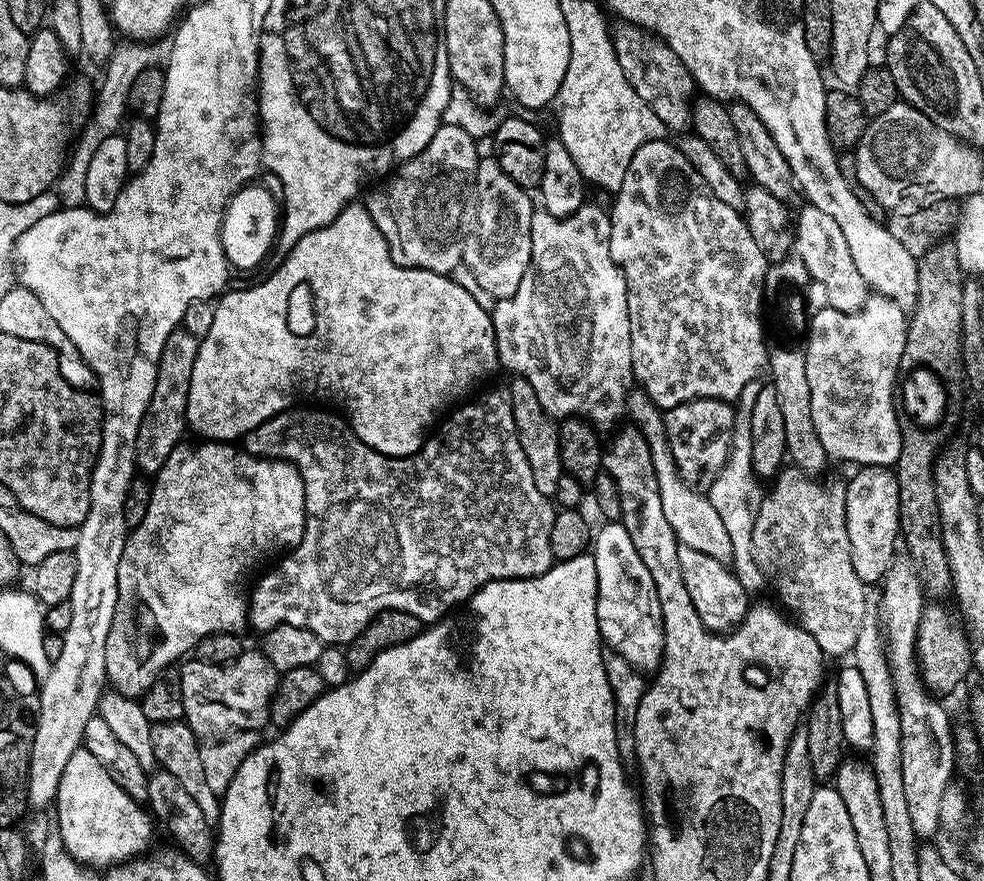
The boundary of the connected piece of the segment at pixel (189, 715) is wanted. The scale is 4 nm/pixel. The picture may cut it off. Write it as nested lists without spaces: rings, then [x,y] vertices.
[[[246,650],[237,660],[229,664],[207,664],[195,658],[188,658],[179,665],[180,677],[182,678],[182,702],[184,703],[184,720],[192,727],[193,732],[203,734],[203,732],[216,732],[212,734],[227,734],[229,732],[251,732],[253,730],[263,729],[263,724],[269,723],[268,711],[272,705],[272,696],[276,693],[276,686],[278,683],[278,673],[274,665],[271,664],[263,651]]]

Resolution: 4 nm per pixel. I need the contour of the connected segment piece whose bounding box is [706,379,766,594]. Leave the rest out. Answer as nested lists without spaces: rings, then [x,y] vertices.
[[[759,379],[751,380],[742,390],[738,401],[736,414],[736,429],[732,432],[732,448],[728,451],[728,461],[722,466],[722,470],[714,478],[714,482],[707,488],[708,501],[718,510],[722,522],[726,525],[726,534],[730,534],[730,546],[734,557],[734,573],[742,586],[749,594],[755,594],[760,584],[765,583],[765,577],[760,572],[752,557],[752,535],[754,534],[754,518],[760,508],[760,502],[766,492],[760,484],[761,477],[757,476],[752,461],[752,435],[750,434],[750,414],[754,410],[754,398],[758,398],[762,384]]]

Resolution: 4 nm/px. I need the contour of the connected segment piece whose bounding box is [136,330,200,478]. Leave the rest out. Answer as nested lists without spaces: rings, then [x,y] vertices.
[[[177,330],[166,338],[162,358],[158,362],[158,378],[154,382],[154,394],[148,403],[146,414],[140,423],[136,439],[136,466],[145,477],[155,477],[162,470],[166,458],[185,439],[186,402],[190,394],[190,373],[194,370],[194,358],[198,358],[200,341],[197,333]]]

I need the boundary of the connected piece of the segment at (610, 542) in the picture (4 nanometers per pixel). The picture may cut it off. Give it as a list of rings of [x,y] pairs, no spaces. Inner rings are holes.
[[[609,521],[602,524],[602,528],[598,528],[593,535],[593,543],[590,548],[590,555],[594,558],[594,570],[598,570],[598,594],[596,595],[596,624],[600,628],[601,641],[611,651],[622,654],[622,658],[626,658],[626,662],[630,662],[630,666],[634,666],[642,674],[655,673],[660,666],[660,660],[664,656],[664,627],[662,626],[662,606],[658,602],[658,594],[654,590],[654,578],[650,578],[650,570],[646,570],[646,562],[642,562],[642,558],[638,558],[638,550],[634,550],[634,542],[630,539],[629,531],[626,530],[621,521]]]

